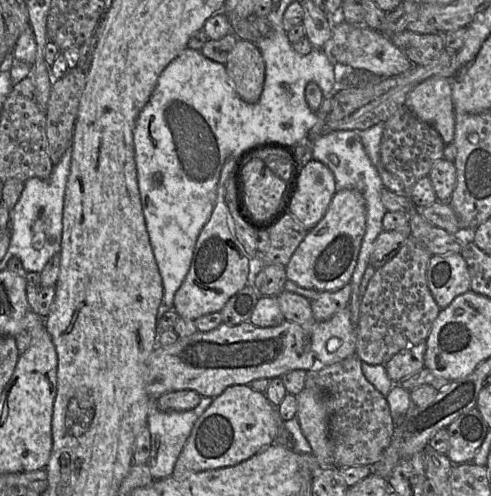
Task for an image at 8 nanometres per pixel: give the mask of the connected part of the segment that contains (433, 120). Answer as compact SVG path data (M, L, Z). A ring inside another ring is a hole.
M430 77L408 94L404 106L421 121L433 126L447 145L453 142L455 110L451 79Z

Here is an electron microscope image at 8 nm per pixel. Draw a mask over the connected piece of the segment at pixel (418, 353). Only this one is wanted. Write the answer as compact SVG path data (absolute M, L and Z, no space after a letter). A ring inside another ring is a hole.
M424 341L402 350L385 363L387 375L393 383L400 384L405 378L425 367L426 349Z

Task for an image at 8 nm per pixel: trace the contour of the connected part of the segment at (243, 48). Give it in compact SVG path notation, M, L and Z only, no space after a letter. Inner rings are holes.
M239 39L225 67L239 97L246 103L257 103L265 83L265 62L257 45Z

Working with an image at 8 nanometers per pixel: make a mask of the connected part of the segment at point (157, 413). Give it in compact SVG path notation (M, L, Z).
M202 397L200 403L192 410L163 412L157 407L157 400L151 400L148 427L151 433L151 451L148 466L154 480L172 476L178 457L190 436L198 418L212 404L215 398Z

